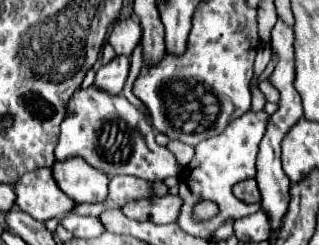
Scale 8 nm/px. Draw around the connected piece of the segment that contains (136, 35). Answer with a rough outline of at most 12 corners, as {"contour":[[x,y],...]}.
{"contour":[[136,18],[114,24],[108,42],[116,54],[130,56],[142,36]]}

